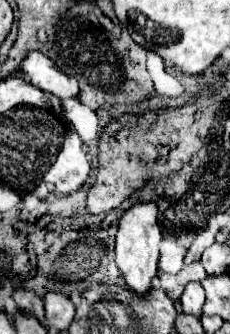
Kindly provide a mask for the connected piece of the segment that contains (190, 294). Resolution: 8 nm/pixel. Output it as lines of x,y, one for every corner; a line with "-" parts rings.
188,282
184,286
180,302
182,302
184,312
200,316
200,308
202,308
202,302
204,302
204,290
202,290
200,282

